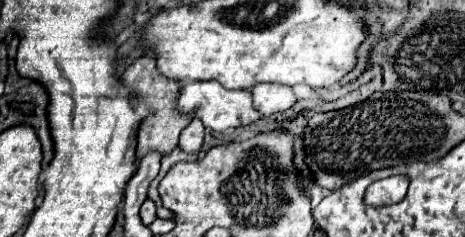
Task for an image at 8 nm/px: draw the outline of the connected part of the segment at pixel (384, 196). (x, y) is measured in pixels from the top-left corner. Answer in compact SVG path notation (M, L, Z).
M404 174L398 176L388 176L382 180L376 180L368 186L364 194L364 204L366 206L386 206L386 204L398 204L404 200L406 190L408 190L410 178Z

